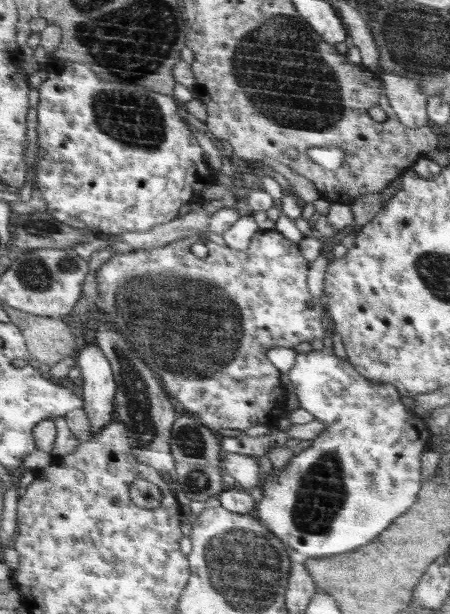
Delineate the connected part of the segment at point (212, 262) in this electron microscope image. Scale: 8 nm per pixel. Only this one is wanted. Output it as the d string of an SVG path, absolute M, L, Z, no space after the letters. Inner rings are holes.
M275 229L262 231L259 230L252 238L247 251L239 251L227 246L215 244L213 241L207 240L204 236L196 235L195 237L188 236L183 240L178 240L168 244L165 247L157 249L135 249L129 254L116 254L105 262L96 272L97 278L97 300L96 308L103 314L103 317L111 324L115 324L115 330L125 337L133 346L135 344L135 352L139 352L139 356L143 356L143 360L147 360L147 364L151 364L152 371L159 373L162 380L163 388L166 388L167 394L171 394L186 412L192 415L197 415L199 420L207 427L214 428L216 431L225 430L247 430L251 426L264 424L268 426L275 425L275 422L281 420L281 416L285 414L285 404L288 398L283 398L285 392L281 388L279 382L279 371L271 361L267 358L267 351L272 348L283 347L293 348L301 342L311 342L313 338L319 340L333 337L334 332L327 332L321 324L321 317L326 312L324 301L313 298L307 290L307 260L302 256L301 245L285 238L280 232ZM199 242L205 244L209 249L209 255L205 258L197 258L191 252L193 243ZM310 302L313 307L305 306L305 303Z

